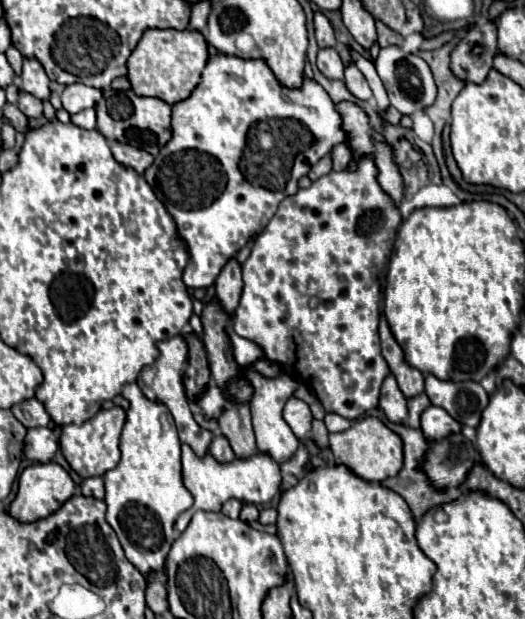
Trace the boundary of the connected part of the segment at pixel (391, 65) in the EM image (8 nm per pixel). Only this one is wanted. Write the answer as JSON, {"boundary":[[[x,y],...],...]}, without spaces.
{"boundary":[[[386,46],[386,48],[380,48],[380,54],[378,54],[374,66],[376,66],[376,72],[388,92],[390,104],[396,106],[402,114],[412,114],[414,110],[426,108],[434,102],[436,84],[434,84],[428,64],[420,56],[406,54],[400,46]]]}

